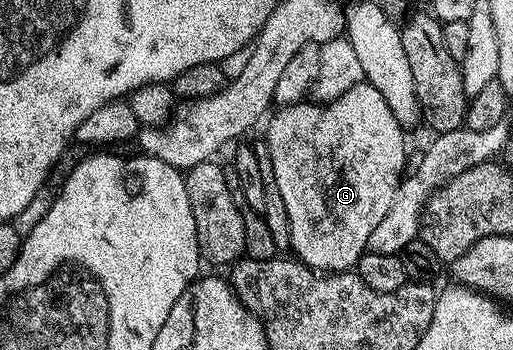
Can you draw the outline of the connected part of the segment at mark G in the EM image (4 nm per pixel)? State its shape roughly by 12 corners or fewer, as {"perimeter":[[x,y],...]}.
{"perimeter":[[370,82],[268,119],[296,261],[349,272],[406,173]]}

